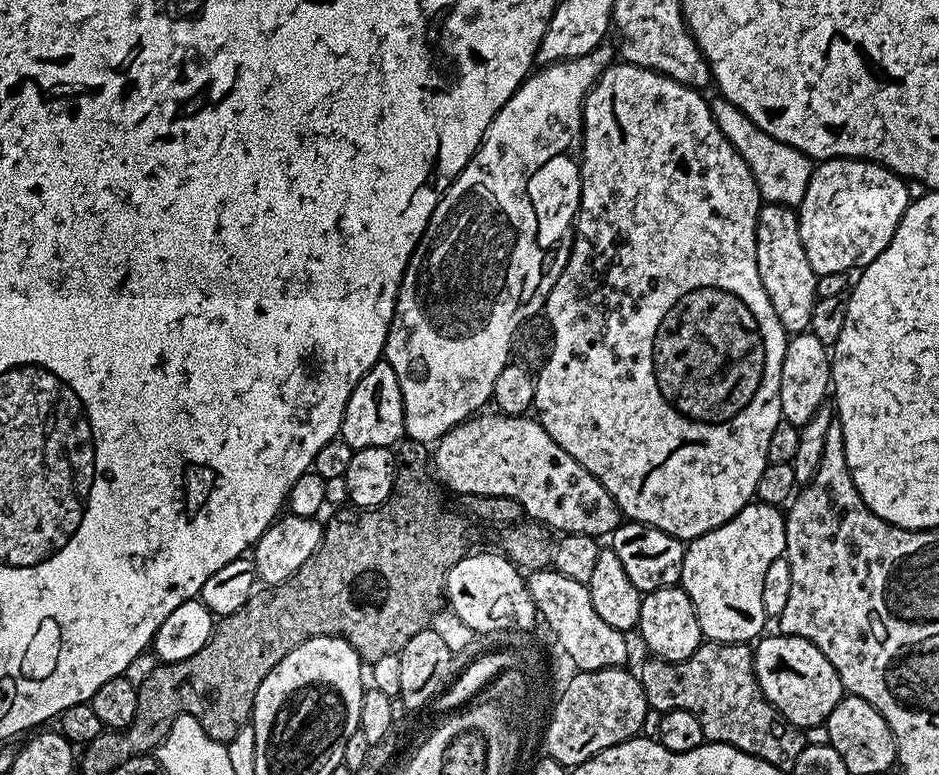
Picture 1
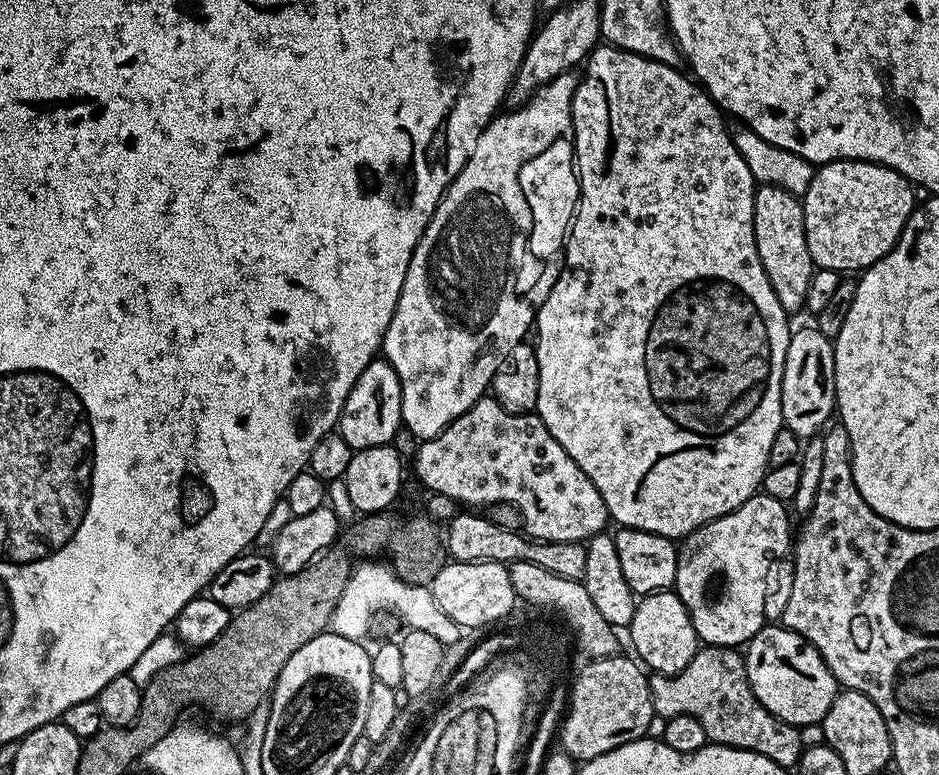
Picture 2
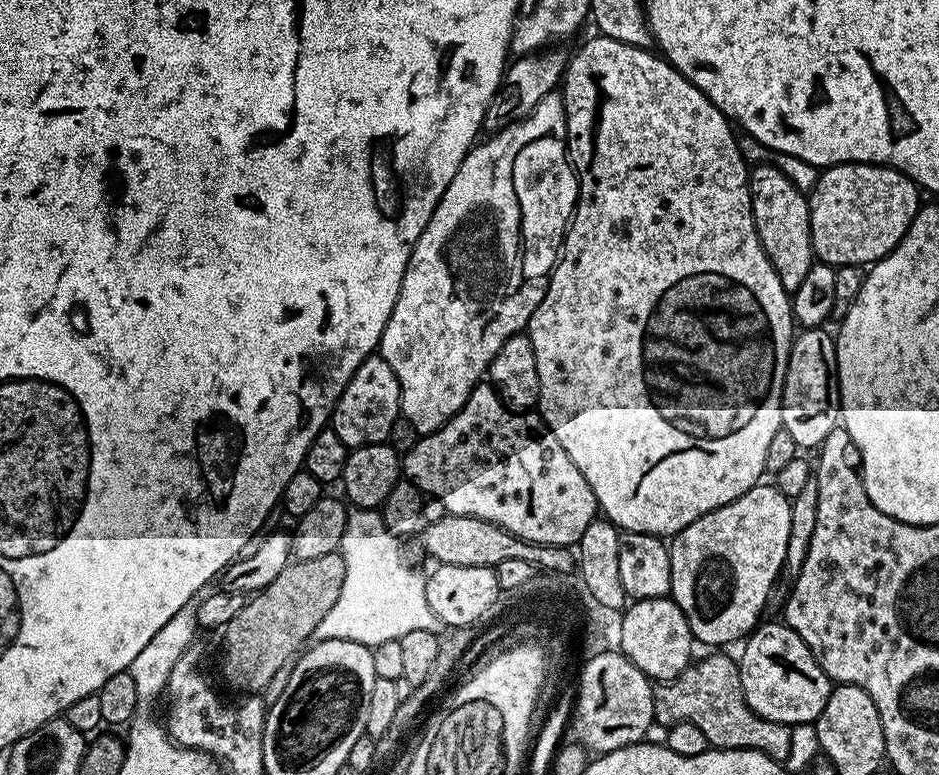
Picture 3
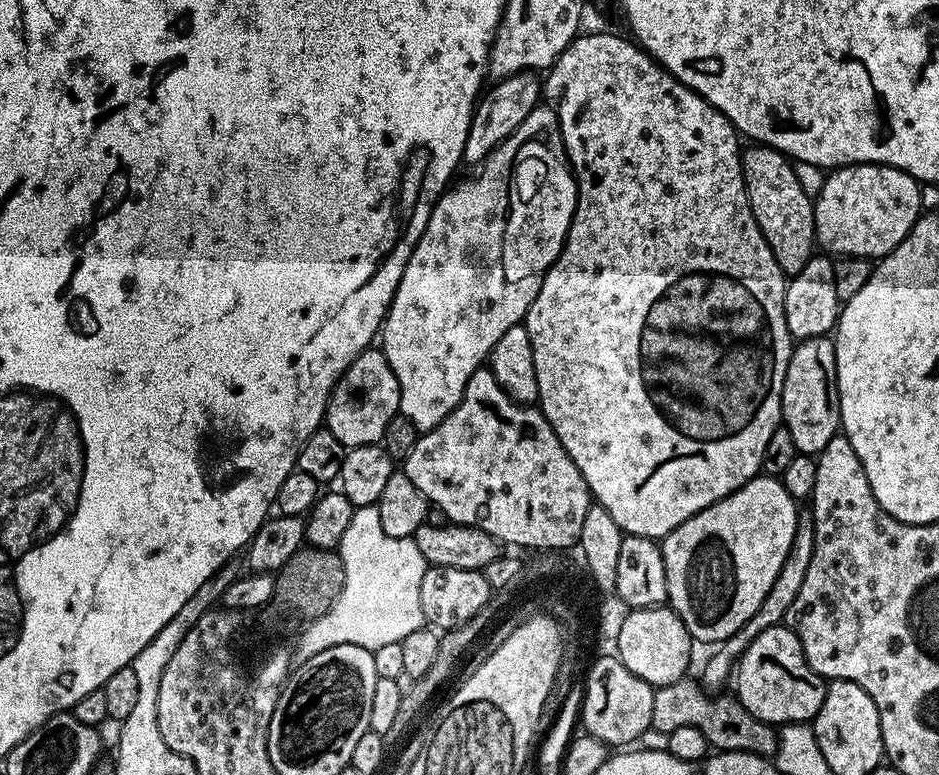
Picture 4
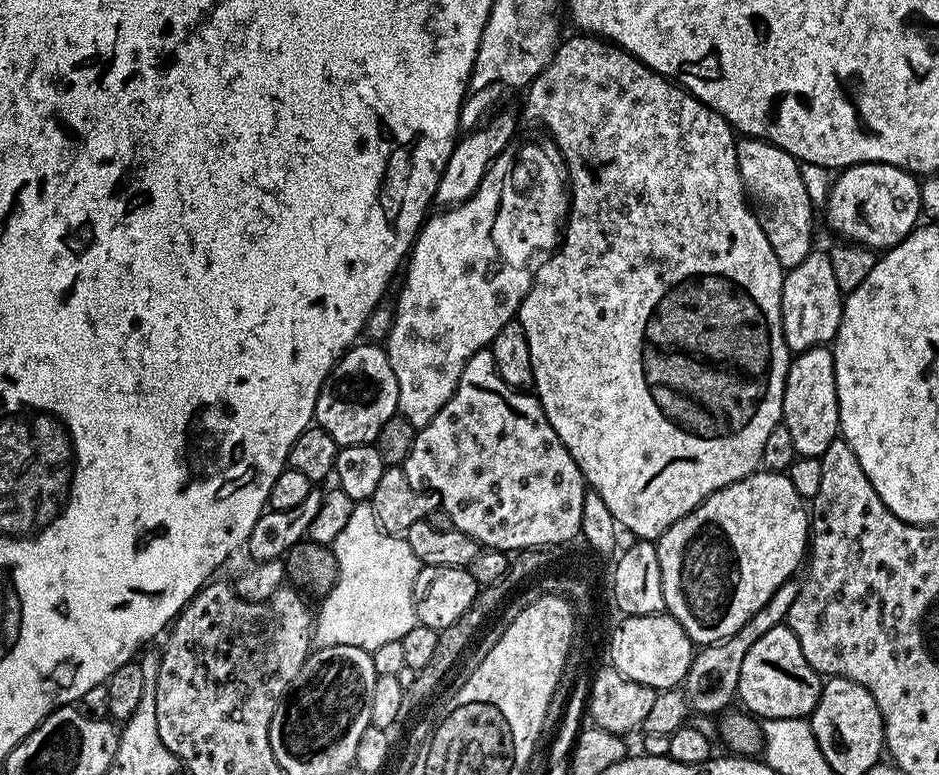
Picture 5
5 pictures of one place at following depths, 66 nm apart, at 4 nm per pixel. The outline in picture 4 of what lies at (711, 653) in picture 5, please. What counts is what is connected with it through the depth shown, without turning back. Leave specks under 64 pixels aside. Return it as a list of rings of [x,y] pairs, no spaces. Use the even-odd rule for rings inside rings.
[[[804,510],[799,513],[796,522],[796,533],[794,534],[794,542],[790,546],[790,554],[786,558],[786,562],[782,562],[782,570],[778,570],[778,578],[774,578],[774,586],[770,586],[766,598],[762,598],[762,606],[758,606],[758,610],[754,610],[751,618],[733,636],[722,641],[719,647],[715,649],[717,652],[705,662],[704,669],[701,670],[700,676],[698,675],[699,683],[709,693],[719,693],[723,689],[720,687],[727,680],[729,683],[733,679],[734,669],[741,654],[752,645],[754,638],[758,638],[758,634],[762,634],[762,630],[770,630],[777,627],[787,617],[790,610],[790,602],[794,602],[794,597],[798,594],[798,589],[806,578],[806,569],[809,568],[810,558],[813,555],[814,522],[812,521],[811,511]]]

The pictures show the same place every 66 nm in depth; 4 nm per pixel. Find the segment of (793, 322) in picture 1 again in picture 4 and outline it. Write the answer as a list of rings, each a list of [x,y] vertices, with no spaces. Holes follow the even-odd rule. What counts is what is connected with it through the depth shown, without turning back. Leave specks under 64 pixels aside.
[[[767,146],[752,147],[756,148],[745,147],[740,157],[748,205],[778,266],[784,271],[785,277],[791,278],[797,276],[802,266],[806,266],[808,259],[814,255],[812,246],[817,243],[817,239],[813,197],[808,196],[806,190],[802,190],[802,182],[798,182],[793,161],[783,152]]]

